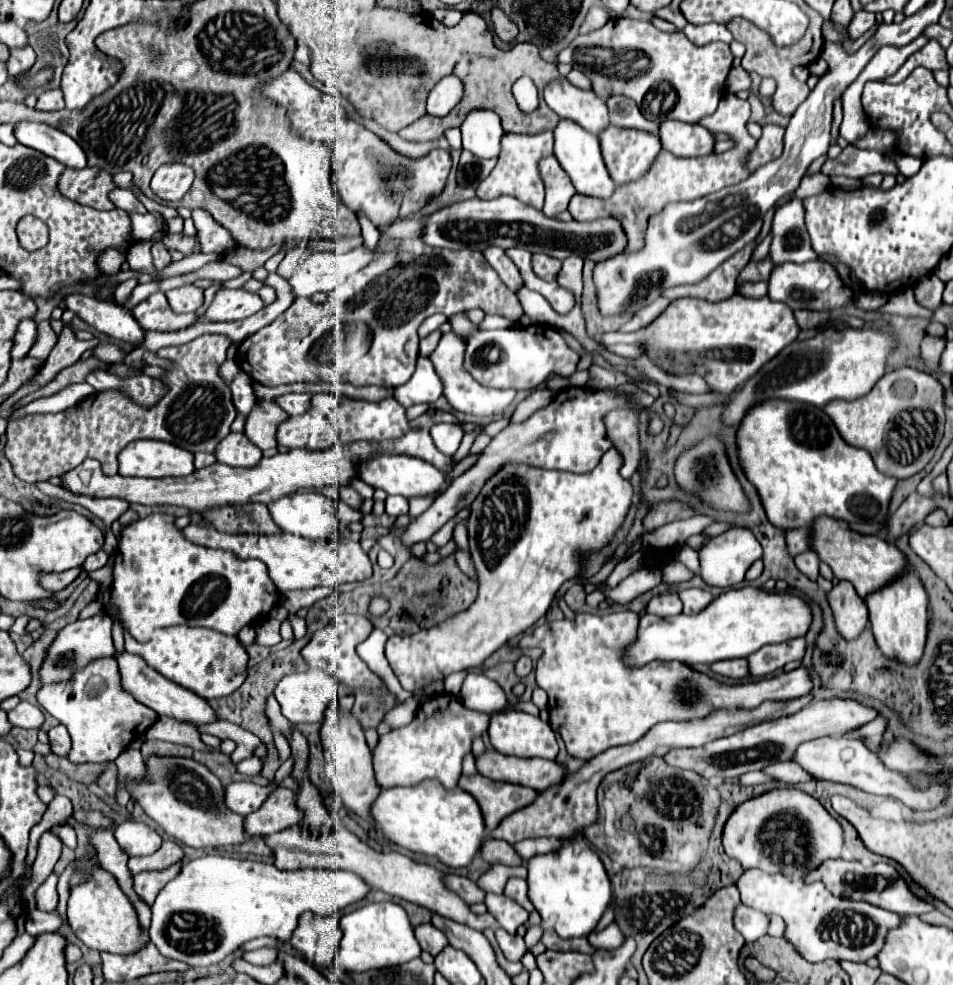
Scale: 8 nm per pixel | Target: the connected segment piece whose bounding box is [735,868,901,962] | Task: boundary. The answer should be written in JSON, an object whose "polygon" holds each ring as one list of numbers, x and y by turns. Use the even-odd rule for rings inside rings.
{"polygon":[[747,870,735,884,741,892,741,902,765,912,779,914,785,920,783,938,807,960,807,962,823,962,827,958,833,960,851,960,851,962,867,962,877,956,877,952,885,944,885,934,899,926,901,918,895,912,887,912,883,908,869,906,867,902,855,902,849,898,833,896,823,882,807,884,803,878,787,878,783,874,765,874,761,870],[839,914,845,914,845,922,839,922],[825,916,837,916,833,928,827,930]]}

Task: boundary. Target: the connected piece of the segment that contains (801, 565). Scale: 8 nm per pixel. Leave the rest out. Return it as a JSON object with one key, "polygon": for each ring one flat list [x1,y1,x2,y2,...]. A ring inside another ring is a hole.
{"polygon":[[803,552,799,556,795,556,795,566,807,576,807,578,816,581,819,576,819,558,813,552]]}

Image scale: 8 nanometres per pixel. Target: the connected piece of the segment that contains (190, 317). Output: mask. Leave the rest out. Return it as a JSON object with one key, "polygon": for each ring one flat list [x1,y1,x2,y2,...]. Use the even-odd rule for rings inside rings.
{"polygon":[[153,292,147,300,133,308,133,318,143,326,143,330,173,332,187,328,197,322,195,314,175,314,163,292]]}

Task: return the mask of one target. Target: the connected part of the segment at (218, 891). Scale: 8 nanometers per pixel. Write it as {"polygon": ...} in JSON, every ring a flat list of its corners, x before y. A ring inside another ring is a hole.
{"polygon":[[209,854,197,860,185,862,177,878,173,878,157,894,157,900,151,906,153,916,149,926,149,938,157,946,157,950,171,960,179,960,189,966,213,966,213,964,219,964,231,952,235,952,247,940,253,940,259,936,289,940,293,930,297,928,299,916,307,910,327,916,335,910,343,910,345,906,361,900,367,892,369,892,369,886,353,872,343,872,343,870,281,872,273,864]]}

